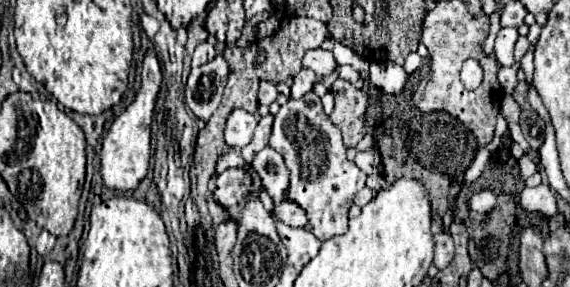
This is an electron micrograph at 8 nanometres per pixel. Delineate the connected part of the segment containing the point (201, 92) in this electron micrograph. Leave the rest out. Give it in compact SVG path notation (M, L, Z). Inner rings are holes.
M220 54L212 62L200 68L192 68L186 82L186 106L192 108L200 120L206 122L220 106L228 74L228 62Z

